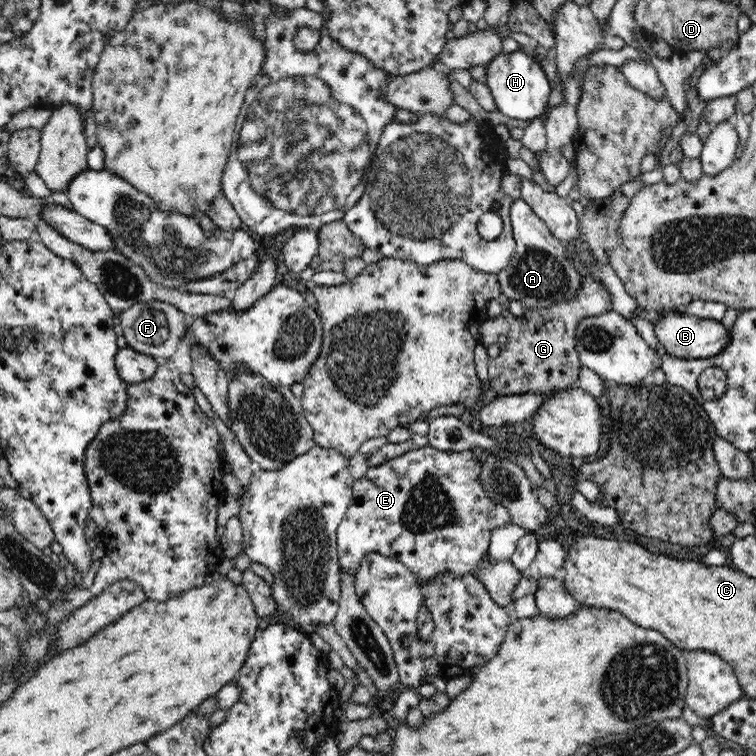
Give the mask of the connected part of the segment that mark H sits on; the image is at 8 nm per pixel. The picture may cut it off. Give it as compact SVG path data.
M516 49L513 52L502 52L496 55L486 66L486 84L494 97L497 110L508 118L518 120L532 120L542 114L548 96L550 96L550 83L539 64L542 53L534 49Z

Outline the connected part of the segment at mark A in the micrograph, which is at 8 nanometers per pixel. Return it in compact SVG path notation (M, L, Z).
M521 198L512 202L510 206L510 217L512 230L515 241L515 252L510 258L510 262L497 272L498 285L500 285L501 293L511 300L521 300L524 302L526 309L544 309L557 304L562 298L570 298L576 294L576 290L580 290L582 281L580 281L580 273L576 271L576 267L568 261L567 248L556 237L551 234L551 230L531 209L528 204Z

